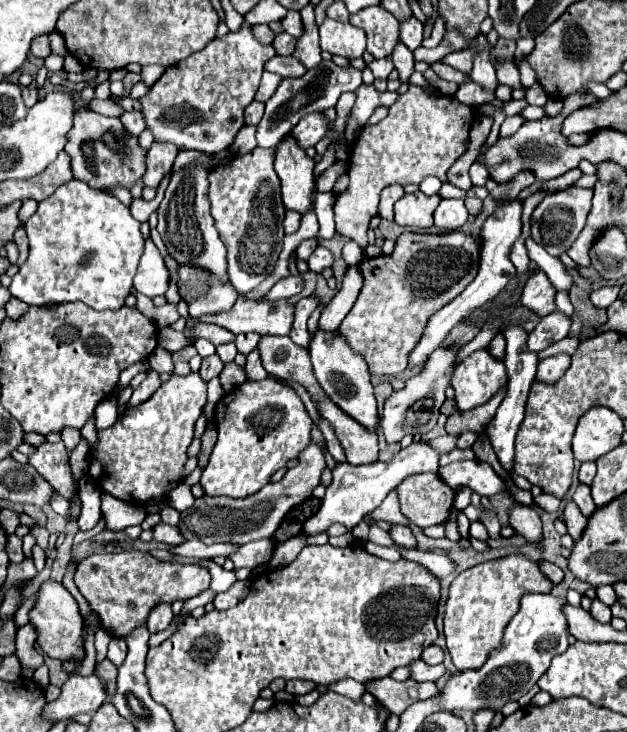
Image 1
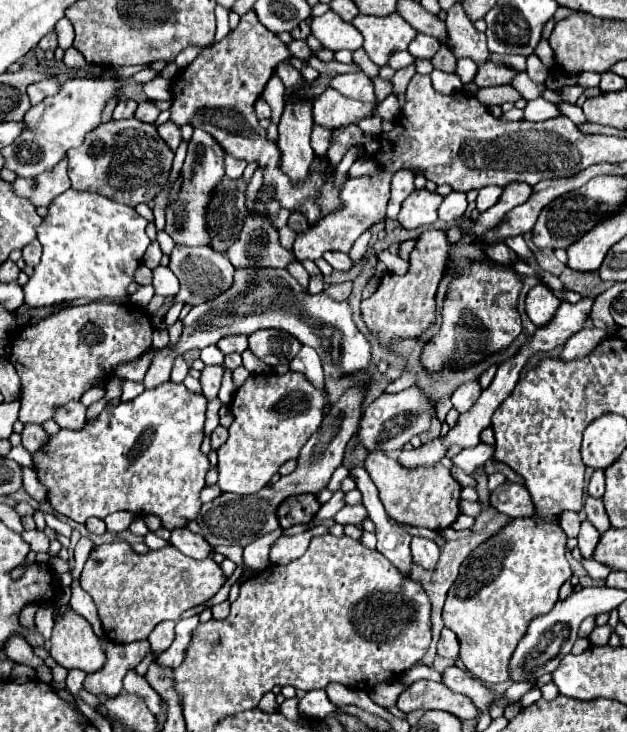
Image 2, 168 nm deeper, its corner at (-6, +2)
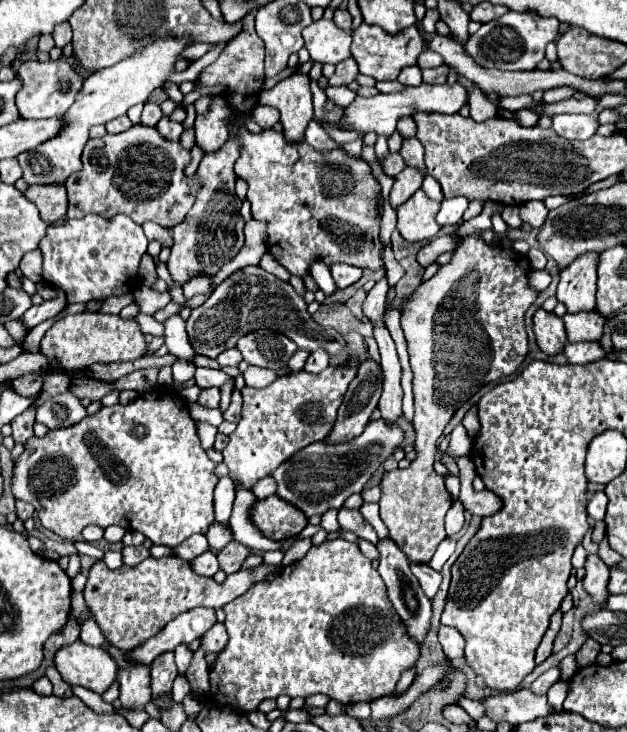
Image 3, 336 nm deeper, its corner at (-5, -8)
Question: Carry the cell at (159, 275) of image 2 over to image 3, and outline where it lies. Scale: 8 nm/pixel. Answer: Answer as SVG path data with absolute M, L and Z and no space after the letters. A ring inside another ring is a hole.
M173 314L163 324L165 324L165 346L169 348L169 352L183 360L191 360L195 352L187 340L185 320L179 314Z

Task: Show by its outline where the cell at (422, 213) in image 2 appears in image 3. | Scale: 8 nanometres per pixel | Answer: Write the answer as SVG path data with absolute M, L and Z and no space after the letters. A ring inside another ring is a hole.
M417 190L405 204L397 208L397 230L407 242L431 240L441 226L435 222L439 202L427 198L423 190Z

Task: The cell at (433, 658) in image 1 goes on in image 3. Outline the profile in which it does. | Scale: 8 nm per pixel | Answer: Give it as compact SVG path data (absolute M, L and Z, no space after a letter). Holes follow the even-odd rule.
M441 626L439 630L439 644L445 652L445 656L449 660L455 660L455 658L461 658L463 656L463 638L461 634L455 630L455 628L449 628L449 626Z

